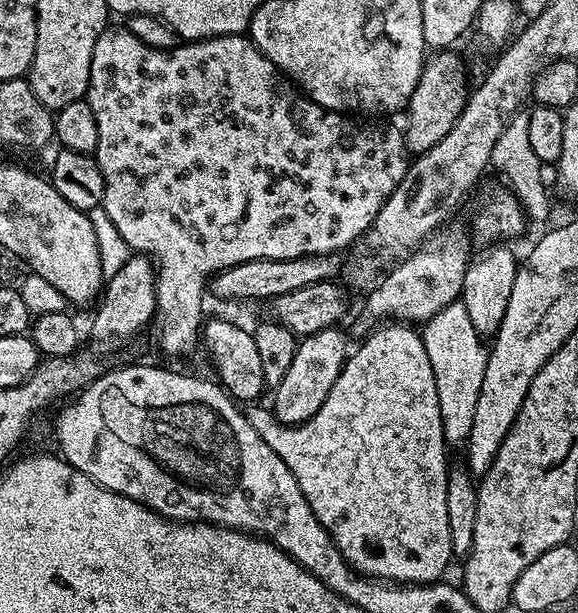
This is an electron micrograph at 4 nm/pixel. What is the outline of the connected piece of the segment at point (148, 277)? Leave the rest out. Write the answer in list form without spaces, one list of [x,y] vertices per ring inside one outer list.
[[[131,255],[117,275],[105,281],[105,288],[98,298],[99,310],[91,321],[91,333],[99,345],[115,349],[135,337],[145,325],[150,326],[155,316],[155,274],[154,261],[146,255]]]

